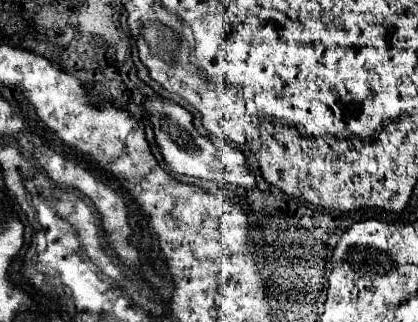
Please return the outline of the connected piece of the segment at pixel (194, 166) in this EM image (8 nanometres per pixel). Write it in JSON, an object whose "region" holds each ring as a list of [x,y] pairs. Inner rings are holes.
{"region":[[[152,97],[142,103],[142,109],[152,123],[160,153],[174,173],[190,175],[190,177],[198,177],[198,179],[208,179],[208,181],[222,181],[222,183],[230,183],[236,187],[254,187],[256,185],[254,175],[246,167],[246,159],[244,159],[242,151],[236,149],[234,145],[228,145],[228,161],[226,161],[222,157],[220,149],[214,147],[206,137],[202,137],[196,131],[196,127],[192,125],[192,115],[184,107],[180,107],[178,103],[170,103],[166,99]]]}

